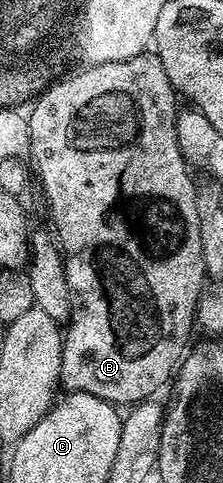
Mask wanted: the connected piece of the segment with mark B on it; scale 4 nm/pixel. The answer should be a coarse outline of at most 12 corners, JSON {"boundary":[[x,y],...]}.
{"boundary":[[159,54],[27,111],[60,386],[159,395],[206,286]]}

